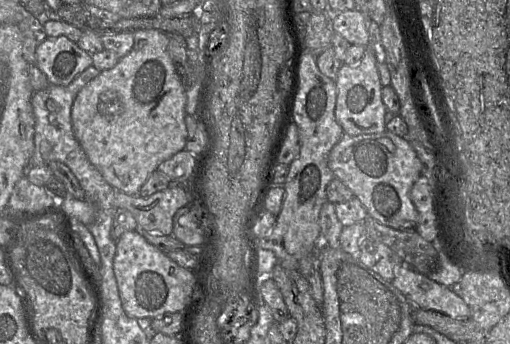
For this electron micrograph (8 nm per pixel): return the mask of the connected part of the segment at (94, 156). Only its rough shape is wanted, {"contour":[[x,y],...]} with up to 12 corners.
{"contour":[[157,29],[77,94],[75,138],[139,195],[185,149],[186,88]]}

